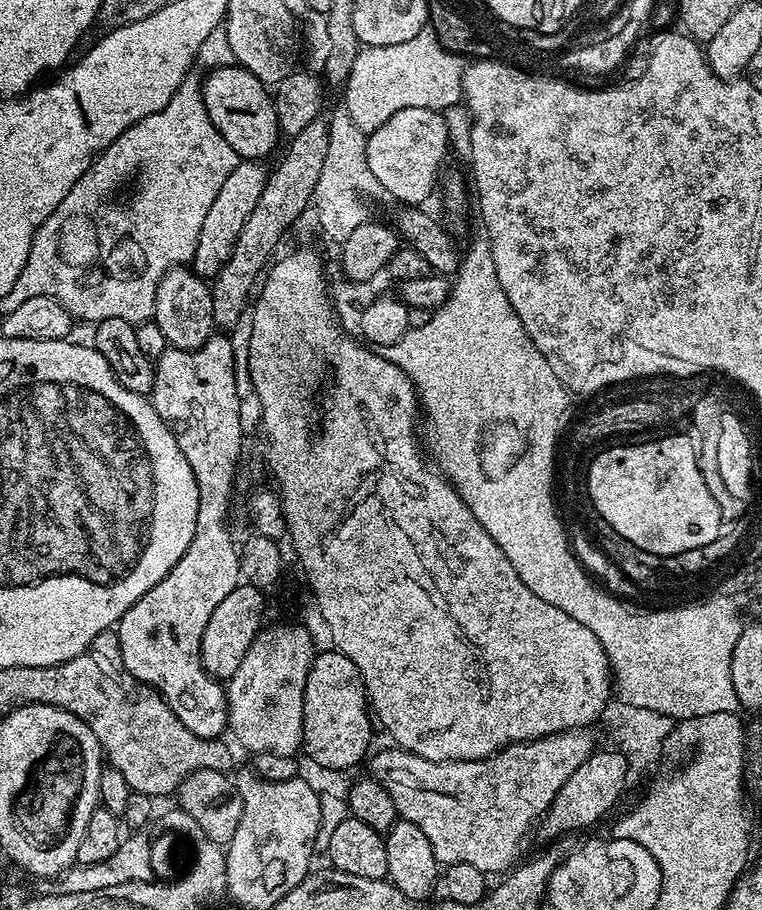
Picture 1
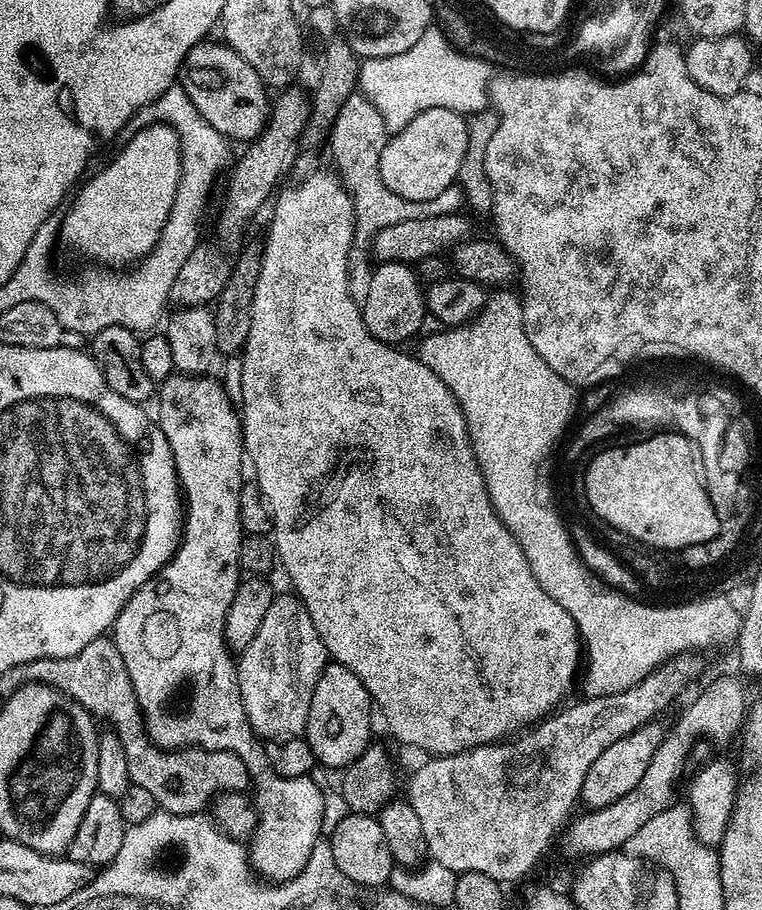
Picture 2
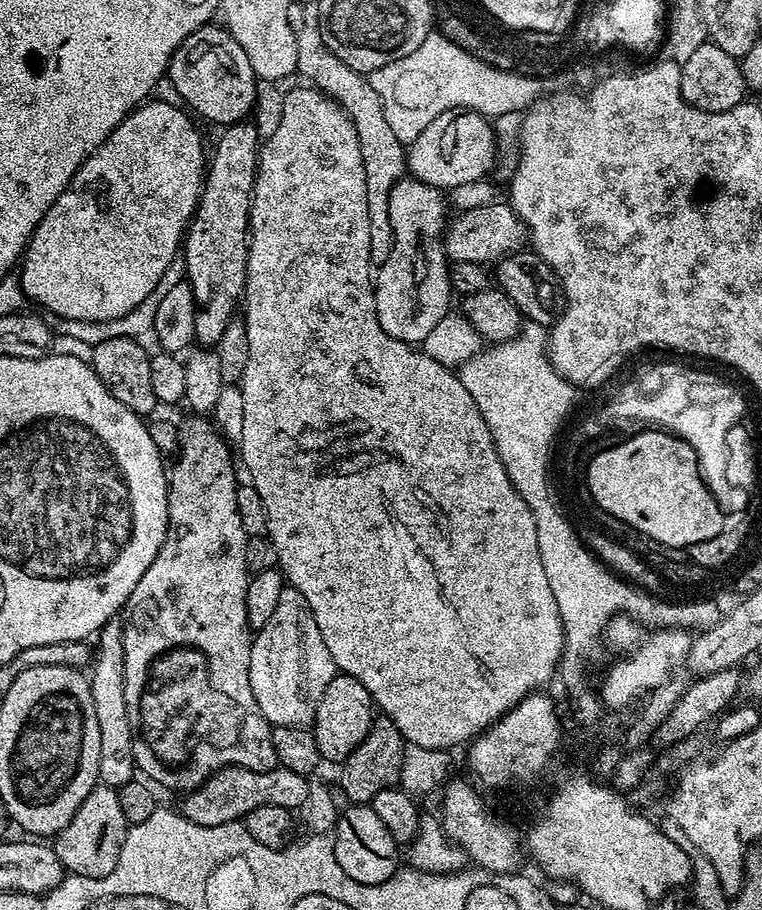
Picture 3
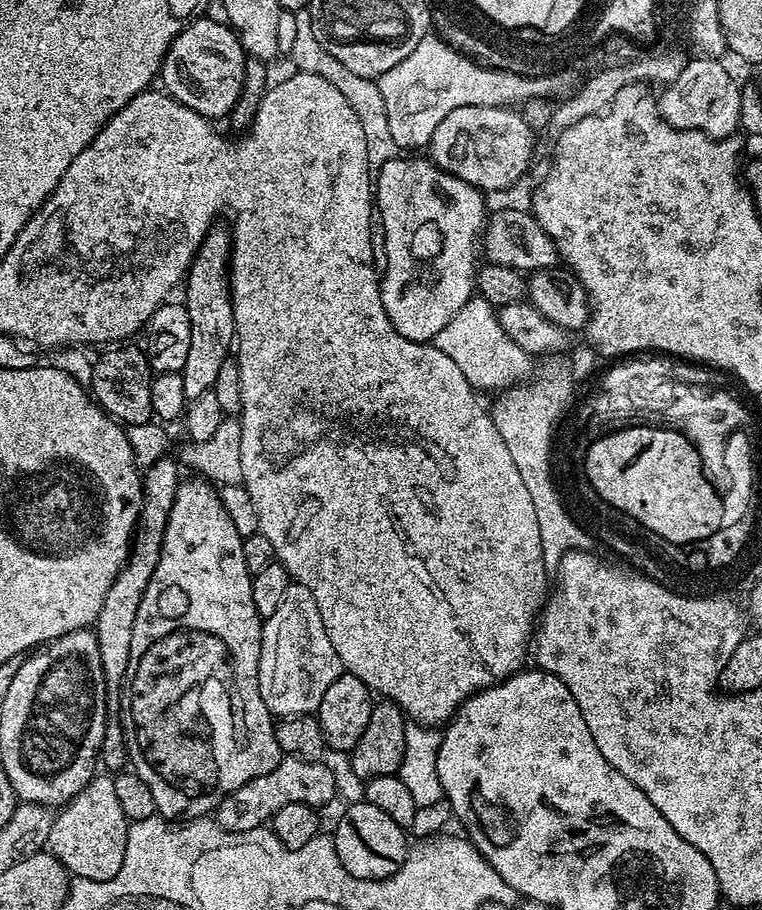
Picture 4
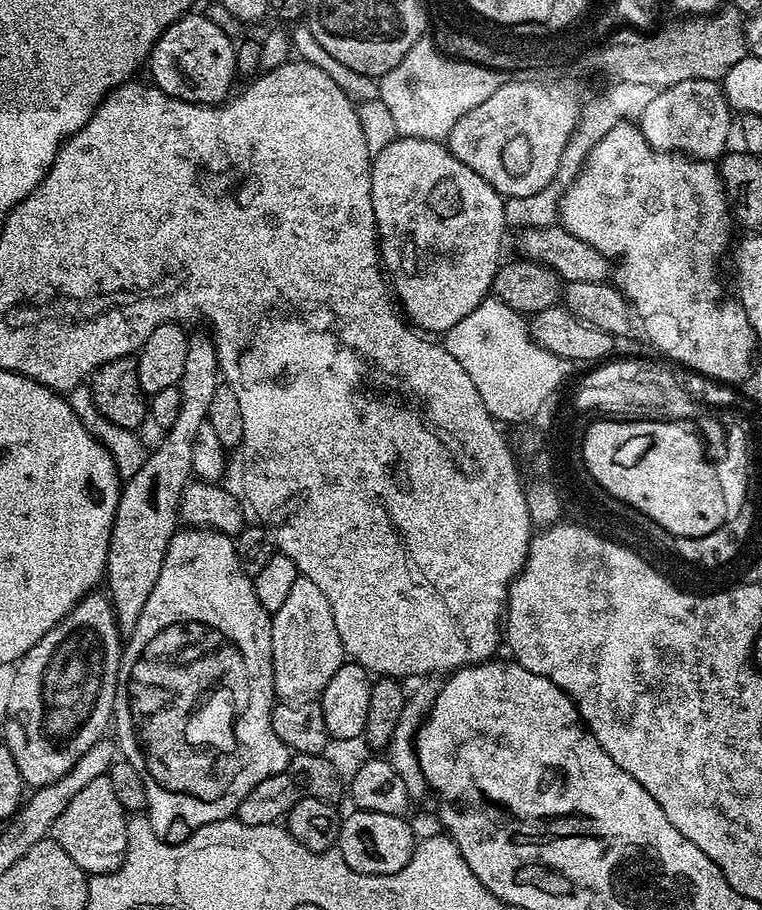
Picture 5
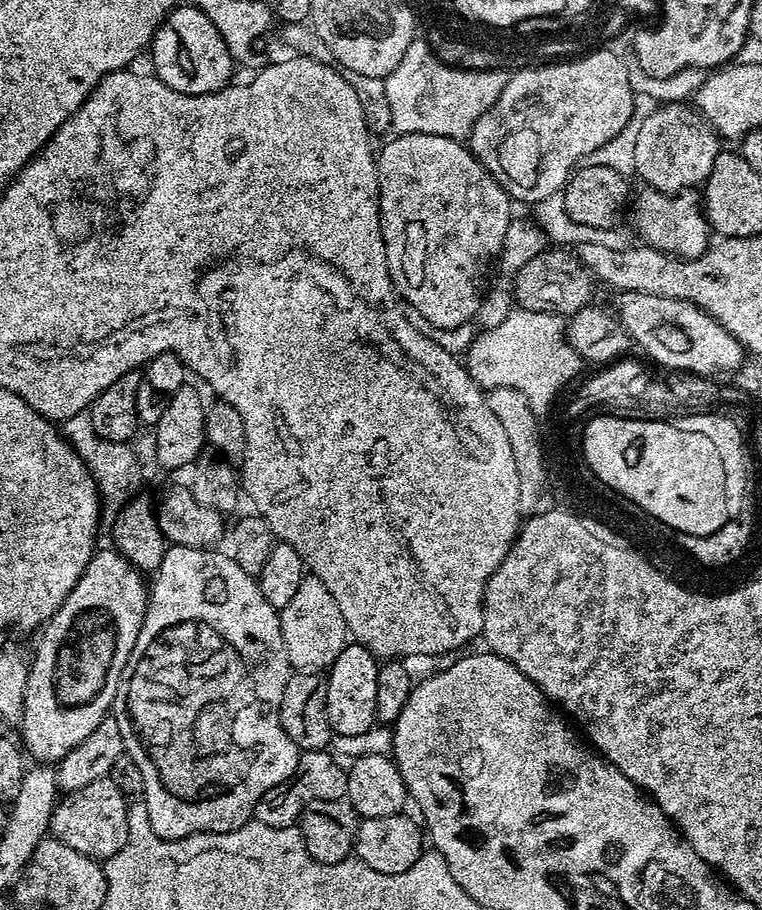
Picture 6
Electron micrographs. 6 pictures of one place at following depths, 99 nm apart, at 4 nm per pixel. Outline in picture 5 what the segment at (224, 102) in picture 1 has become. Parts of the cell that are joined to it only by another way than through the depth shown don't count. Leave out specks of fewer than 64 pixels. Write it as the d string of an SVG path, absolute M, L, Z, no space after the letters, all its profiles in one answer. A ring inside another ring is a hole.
M185 14L160 35L152 47L151 83L166 94L191 104L218 104L229 99L232 79L237 79L236 44L212 20Z

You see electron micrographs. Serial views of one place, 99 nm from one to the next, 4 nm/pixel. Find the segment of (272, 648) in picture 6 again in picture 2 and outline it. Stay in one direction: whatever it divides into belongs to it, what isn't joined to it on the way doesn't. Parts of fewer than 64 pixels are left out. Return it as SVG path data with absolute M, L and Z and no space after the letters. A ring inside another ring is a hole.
M173 374L163 381L158 388L158 400L160 396L160 416L158 423L162 434L166 434L166 442L170 442L170 450L174 454L174 466L176 477L180 479L183 499L186 501L186 511L182 516L182 535L180 543L171 560L160 569L156 575L151 576L146 583L129 598L126 606L118 614L114 625L114 639L118 646L118 654L122 654L122 662L130 674L130 682L134 686L134 694L140 703L140 709L145 716L145 727L149 732L153 743L165 750L179 750L189 746L197 748L209 748L210 750L226 750L238 754L242 762L252 760L252 766L260 764L260 755L263 747L258 746L258 737L252 731L247 720L244 719L244 707L242 706L242 694L236 677L237 661L224 641L224 623L226 622L226 610L230 610L230 602L234 602L234 594L238 590L242 579L240 567L240 544L245 538L245 530L240 521L240 491L246 482L246 453L244 451L244 430L242 416L237 405L226 394L223 383L219 379L211 380L208 374Z

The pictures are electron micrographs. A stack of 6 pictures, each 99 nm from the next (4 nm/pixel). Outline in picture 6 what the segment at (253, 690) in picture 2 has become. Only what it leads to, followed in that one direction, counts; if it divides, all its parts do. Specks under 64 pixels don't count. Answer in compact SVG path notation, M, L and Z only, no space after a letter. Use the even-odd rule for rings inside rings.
M311 574L305 575L294 598L279 609L279 614L284 650L293 669L314 673L327 669L349 639L348 627L342 618L342 610L338 610L338 602L330 598L330 590L322 586L320 579Z

